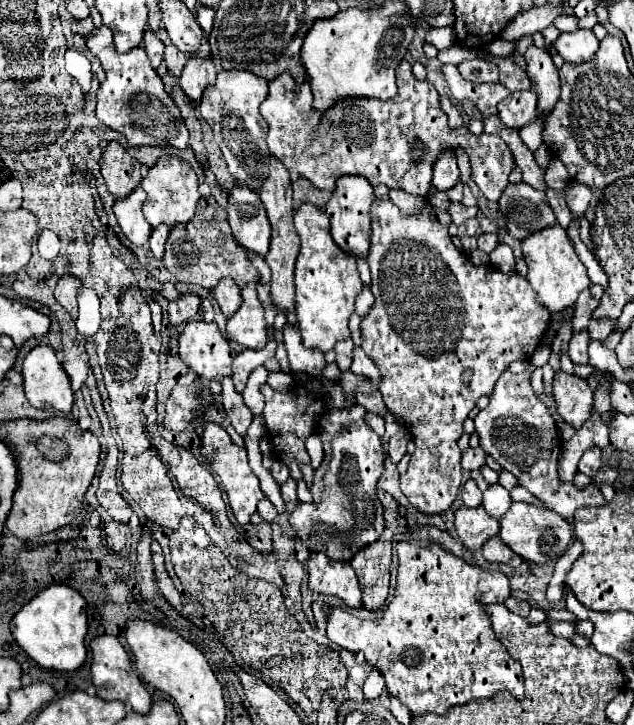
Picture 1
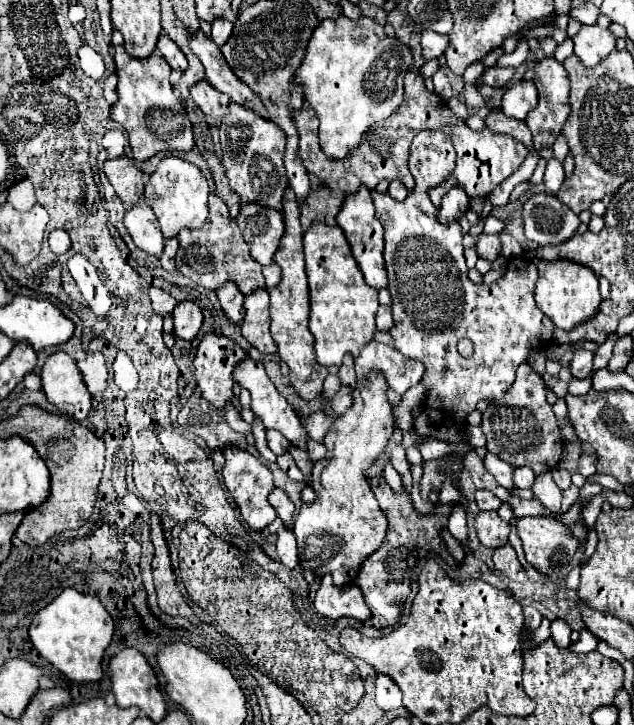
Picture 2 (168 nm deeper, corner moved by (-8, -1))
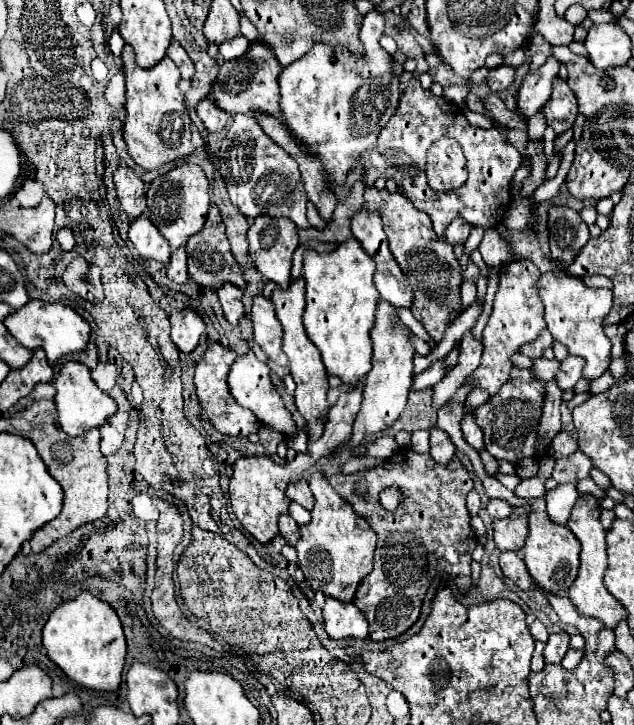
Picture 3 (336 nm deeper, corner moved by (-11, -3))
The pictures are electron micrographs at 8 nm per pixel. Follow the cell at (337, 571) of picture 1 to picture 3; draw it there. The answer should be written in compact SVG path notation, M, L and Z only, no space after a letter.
M326 598L324 630L332 640L342 638L368 638L368 622L354 604L344 604L334 598Z

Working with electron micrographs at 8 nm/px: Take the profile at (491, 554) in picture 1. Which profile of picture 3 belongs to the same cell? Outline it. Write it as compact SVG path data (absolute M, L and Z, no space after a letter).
M502 552L500 556L500 566L506 578L510 578L520 590L530 590L532 588L532 578L526 570L524 560L520 558L518 552Z

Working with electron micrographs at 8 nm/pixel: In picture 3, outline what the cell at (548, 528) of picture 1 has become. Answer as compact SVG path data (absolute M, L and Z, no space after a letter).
M532 500L530 506L532 506L530 534L524 544L524 562L540 590L556 594L556 596L564 596L578 574L580 542L566 526L560 526L548 518L546 504L542 500Z

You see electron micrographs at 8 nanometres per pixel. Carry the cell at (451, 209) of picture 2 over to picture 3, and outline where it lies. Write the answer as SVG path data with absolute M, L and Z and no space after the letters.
M456 218L456 220L452 220L450 226L446 228L446 240L448 240L452 246L464 244L466 238L468 238L468 234L470 234L470 228L472 228L472 226L470 226L468 222L462 222L460 218Z

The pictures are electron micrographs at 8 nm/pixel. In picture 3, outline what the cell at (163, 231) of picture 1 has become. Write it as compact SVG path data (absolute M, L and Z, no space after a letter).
M178 248L172 252L172 260L168 264L168 278L174 282L188 280L188 264L186 264L186 250Z

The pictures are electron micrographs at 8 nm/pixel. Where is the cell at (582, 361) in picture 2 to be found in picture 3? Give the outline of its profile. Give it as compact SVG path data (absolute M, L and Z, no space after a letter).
M568 356L566 360L562 360L560 364L560 370L556 372L554 380L556 384L562 388L562 390L572 390L574 384L582 378L582 368L584 368L584 362L576 356Z

